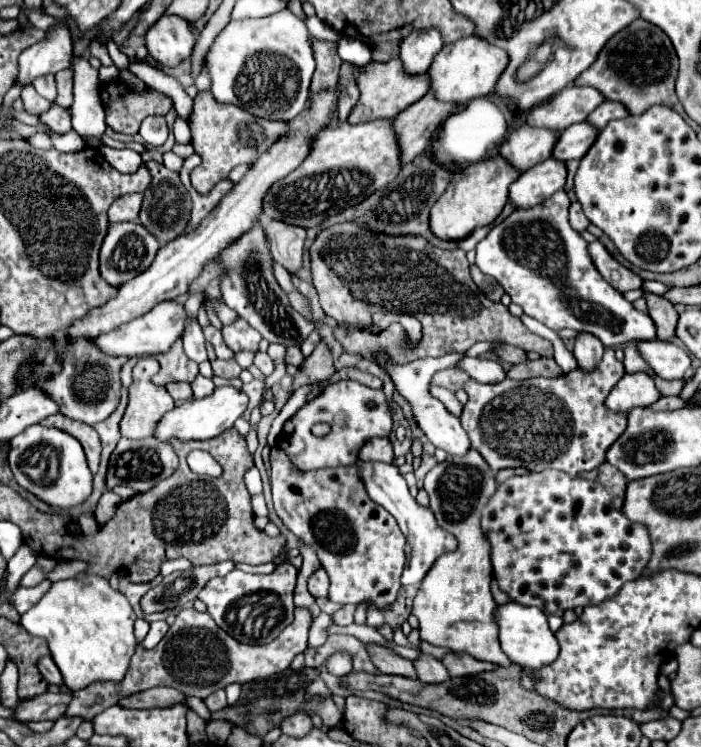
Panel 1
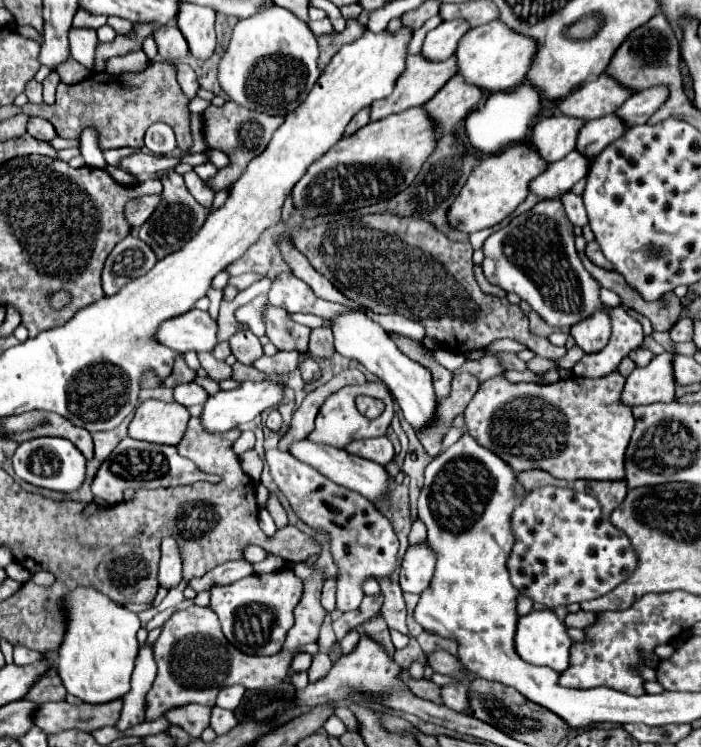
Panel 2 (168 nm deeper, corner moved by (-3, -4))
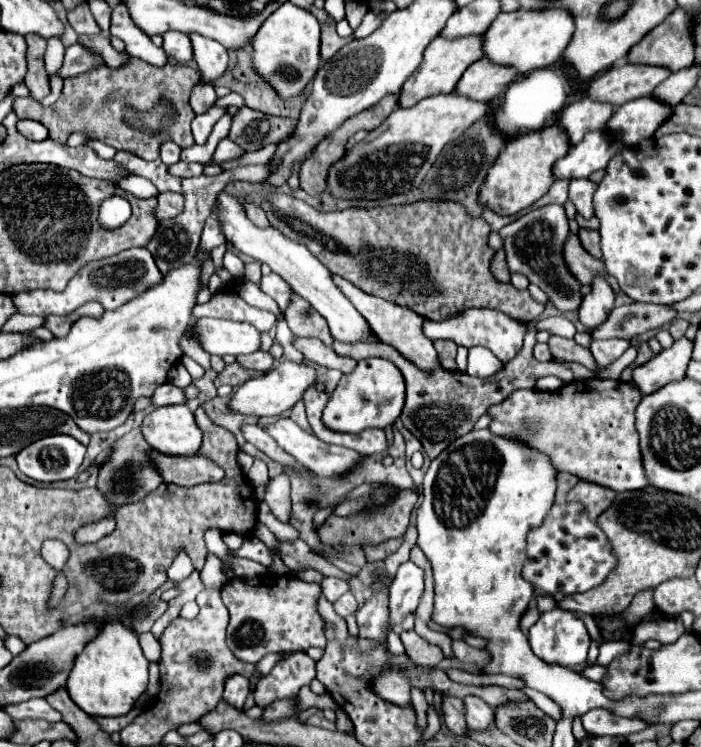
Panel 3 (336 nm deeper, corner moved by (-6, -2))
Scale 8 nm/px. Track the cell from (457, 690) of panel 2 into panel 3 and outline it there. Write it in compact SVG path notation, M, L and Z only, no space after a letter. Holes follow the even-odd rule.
M466 697L466 721L472 731L488 731L494 725L494 709L478 697Z

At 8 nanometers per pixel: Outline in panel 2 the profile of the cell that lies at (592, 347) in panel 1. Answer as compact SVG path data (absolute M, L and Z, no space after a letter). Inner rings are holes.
M593 315L593 319L585 319L585 323L571 327L571 337L587 355L591 355L605 347L609 341L609 331L609 319L605 319L605 315Z

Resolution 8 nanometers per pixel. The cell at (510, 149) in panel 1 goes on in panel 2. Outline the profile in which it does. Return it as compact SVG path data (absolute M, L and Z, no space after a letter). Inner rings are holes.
M553 115L539 119L533 127L531 139L527 141L541 159L549 165L559 159L563 159L567 153L575 149L575 139L583 123L577 123L577 119L569 119L565 115Z

